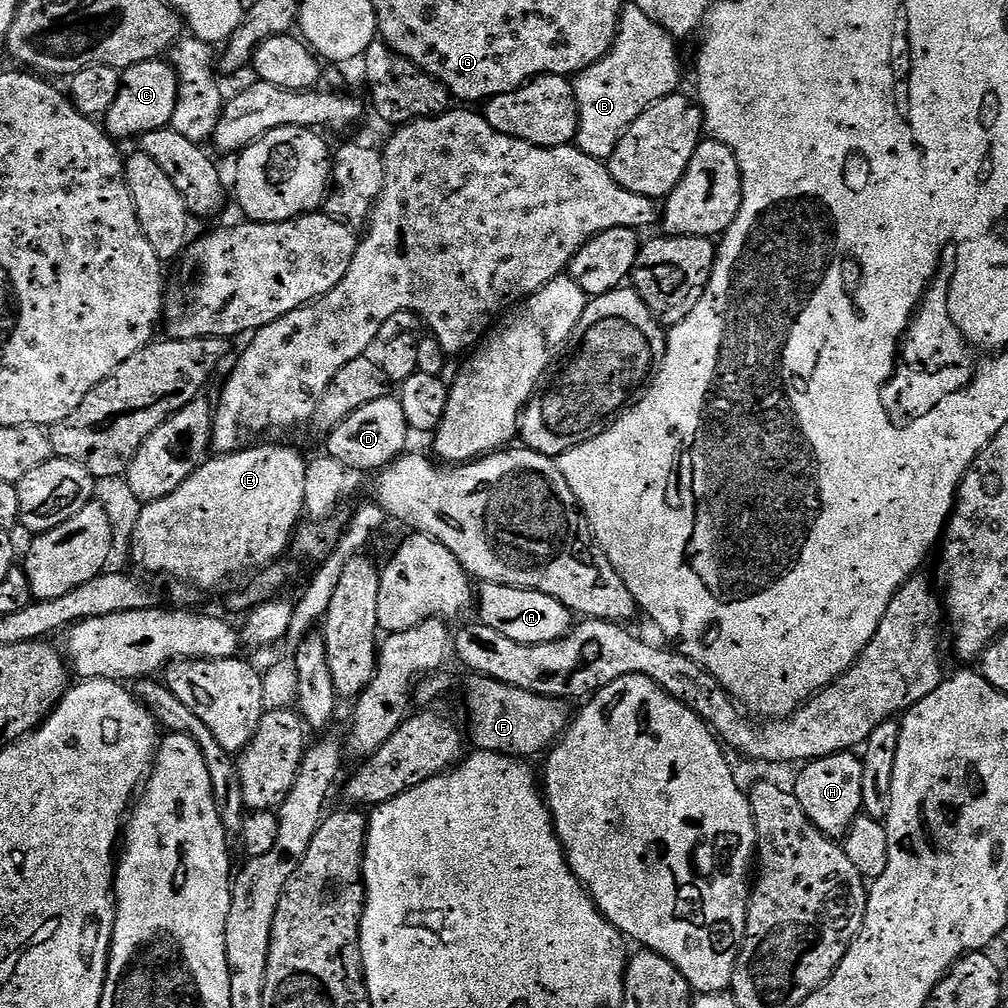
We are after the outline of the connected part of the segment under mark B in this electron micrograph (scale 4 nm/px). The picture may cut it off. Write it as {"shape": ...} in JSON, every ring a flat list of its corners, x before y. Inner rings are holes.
{"shape":[[635,6,625,7,620,15,620,29,614,46,602,59,572,80,574,98,578,102,578,130,575,147,595,160,607,160,614,146,626,134,630,122,638,118,654,102,673,95,680,84,680,56,676,53,677,37,669,34,654,18,646,18]]}

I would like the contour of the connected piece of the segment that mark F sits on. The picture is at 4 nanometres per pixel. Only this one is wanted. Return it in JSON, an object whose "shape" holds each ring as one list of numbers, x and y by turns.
{"shape":[[479,674,471,677,464,692,464,704,468,707,470,740,477,749,485,752,500,752,504,756,532,758,547,753,556,741,568,731,569,705,550,696,539,696]]}

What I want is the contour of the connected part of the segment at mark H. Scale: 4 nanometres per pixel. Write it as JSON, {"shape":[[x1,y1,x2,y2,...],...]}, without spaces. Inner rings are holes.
{"shape":[[855,751,839,752,826,758,807,761,796,776,794,791,798,802,802,802,802,810,806,810,806,818,810,818,810,822,814,822,814,826,818,826,818,830,822,830,822,834,831,840,843,841,850,826,863,813,863,765,863,759]]}

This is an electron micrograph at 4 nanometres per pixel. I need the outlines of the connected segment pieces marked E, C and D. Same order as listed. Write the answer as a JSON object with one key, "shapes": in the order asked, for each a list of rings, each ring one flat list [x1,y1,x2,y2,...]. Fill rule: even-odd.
{"shapes":[[[260,444,257,448,245,446,205,459,192,471,190,478,174,490,174,494,166,494,166,498,158,498,139,509,140,517,132,532,133,562,144,572,173,576,204,592,222,587,228,576,255,573,277,563,280,555,293,543,294,533,301,523,300,516,305,515,307,465,306,456,298,449,275,448,272,444]],[[160,58,138,62,123,69,120,73,118,98,114,98,114,106,110,106,110,110,102,117,108,135,117,142,123,142,131,136,139,138,148,132,169,127,178,100,179,81,171,64]],[[389,394,378,398,378,402,362,406,362,410,354,410,354,414,346,418,346,422,327,433,326,452,353,473,375,473,387,464,392,464,399,456,405,455,409,447,408,436,410,437,410,429,406,422,406,413,402,410,402,402,395,395]]]}

